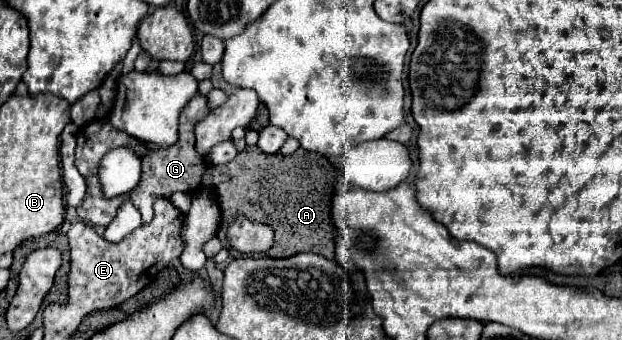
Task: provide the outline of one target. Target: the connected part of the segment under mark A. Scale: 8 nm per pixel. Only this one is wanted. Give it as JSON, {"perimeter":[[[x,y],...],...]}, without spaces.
{"perimeter":[[[246,146],[232,162],[222,166],[212,166],[212,168],[208,166],[206,172],[202,174],[198,188],[214,190],[216,202],[222,212],[222,220],[224,216],[234,216],[236,212],[240,212],[244,216],[250,216],[250,220],[254,222],[272,226],[274,246],[266,252],[268,256],[288,258],[300,252],[314,252],[314,254],[322,254],[324,258],[334,258],[336,232],[330,230],[332,228],[330,214],[332,214],[332,196],[336,188],[336,176],[338,172],[334,170],[334,164],[328,158],[318,156],[314,152],[298,148],[294,154],[282,156],[282,154],[262,154],[256,146]]]}

